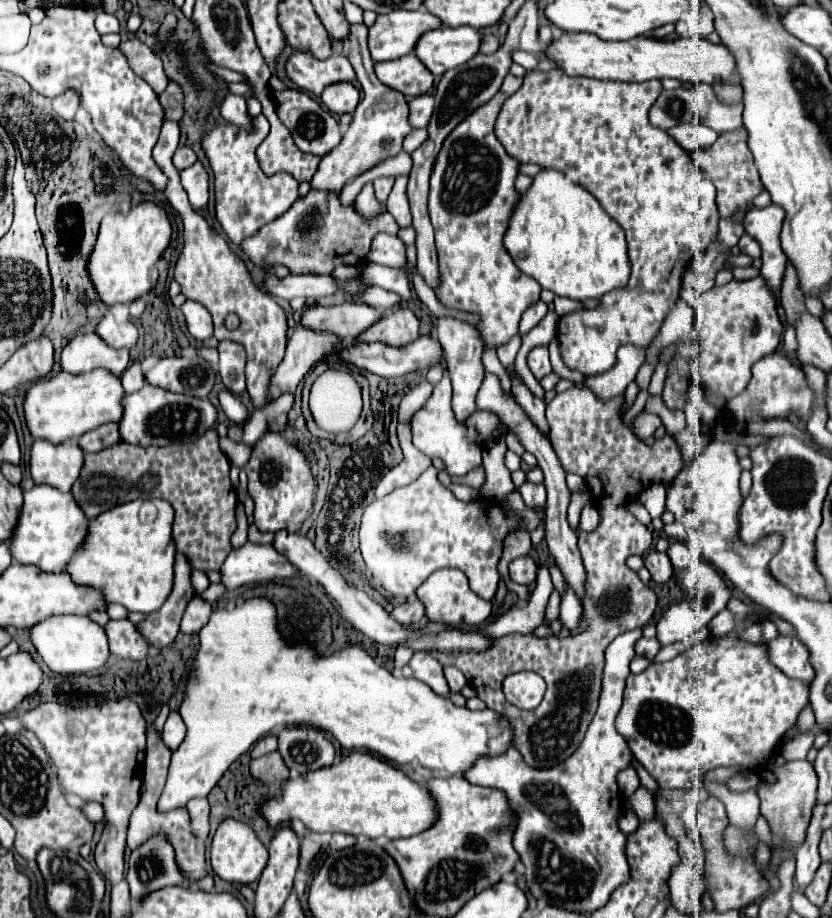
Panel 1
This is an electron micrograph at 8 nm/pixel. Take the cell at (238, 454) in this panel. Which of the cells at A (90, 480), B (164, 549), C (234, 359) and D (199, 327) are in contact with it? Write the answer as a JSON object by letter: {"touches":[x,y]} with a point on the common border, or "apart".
{"A":{"touches":[222,450]},"B":"apart","C":"apart","D":"apart"}

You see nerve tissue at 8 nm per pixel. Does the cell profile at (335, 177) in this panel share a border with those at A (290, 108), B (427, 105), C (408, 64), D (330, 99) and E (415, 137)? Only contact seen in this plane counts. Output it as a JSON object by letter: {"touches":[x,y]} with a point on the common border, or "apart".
{"A":{"touches":[334,146]},"B":{"touches":[408,115]},"C":{"touches":[387,85]},"D":{"touches":[356,106]},"E":{"touches":[405,137]}}

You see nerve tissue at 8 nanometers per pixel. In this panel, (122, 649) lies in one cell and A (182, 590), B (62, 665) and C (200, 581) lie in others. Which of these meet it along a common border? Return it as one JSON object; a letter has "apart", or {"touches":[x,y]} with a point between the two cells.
{"A":{"touches":[142,635]},"B":{"touches":[107,640]},"C":"apart"}

